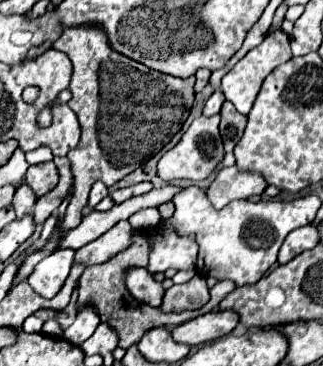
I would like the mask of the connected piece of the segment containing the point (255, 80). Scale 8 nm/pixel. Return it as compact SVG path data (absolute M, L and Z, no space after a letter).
M273 31L273 33L265 35L263 43L261 43L259 47L255 47L253 51L249 51L249 53L223 77L223 81L221 81L221 91L223 91L225 99L231 101L239 113L247 115L247 113L251 111L251 107L253 107L253 101L255 101L255 97L257 97L257 93L259 93L259 89L261 89L265 77L267 77L277 65L289 61L291 57L293 57L293 55L291 55L291 47L289 47L289 37L287 37L287 33L283 33L283 31Z

